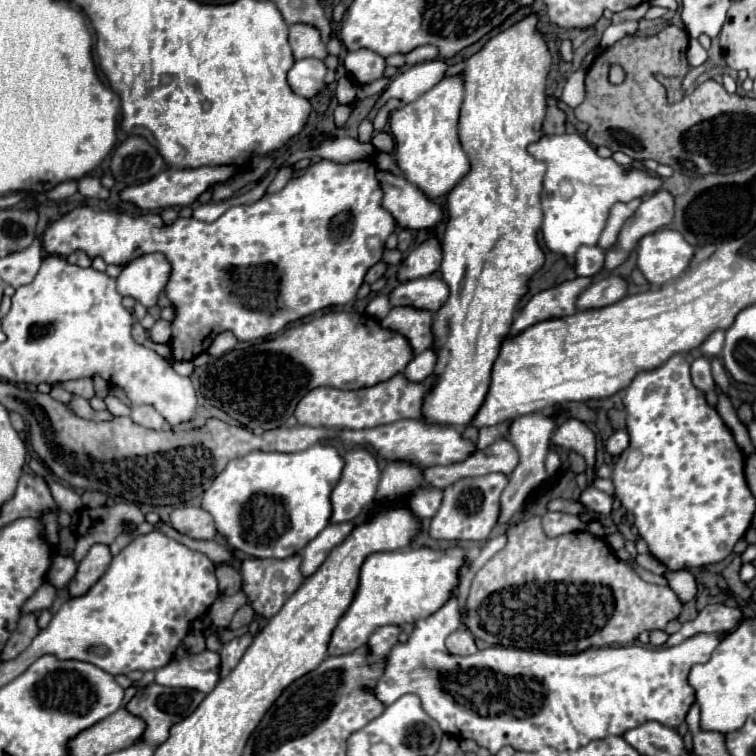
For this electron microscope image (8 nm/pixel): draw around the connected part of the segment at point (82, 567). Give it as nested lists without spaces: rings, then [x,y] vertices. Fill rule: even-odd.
[[[94,544],[88,554],[82,558],[82,562],[78,562],[78,572],[74,576],[74,580],[70,582],[70,596],[78,596],[78,594],[86,594],[86,590],[98,582],[98,578],[104,574],[104,570],[108,568],[112,560],[110,548],[106,544]]]

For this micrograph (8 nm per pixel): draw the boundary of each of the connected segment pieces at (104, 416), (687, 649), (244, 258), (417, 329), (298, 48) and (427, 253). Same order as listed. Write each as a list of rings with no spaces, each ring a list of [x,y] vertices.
[[[72,396],[72,400],[70,400],[70,404],[68,404],[78,416],[82,416],[82,418],[88,418],[88,420],[110,420],[112,418],[112,414],[110,412],[96,412],[96,410],[92,410],[92,406],[88,404],[88,400],[84,400],[84,398],[80,398],[80,396]]]
[[[452,596],[438,612],[418,620],[406,642],[392,646],[386,658],[386,668],[374,686],[374,694],[384,706],[390,706],[404,694],[416,694],[422,700],[424,710],[440,724],[442,732],[456,740],[470,738],[490,754],[496,754],[502,746],[534,752],[542,744],[556,750],[578,750],[592,740],[612,734],[622,736],[626,730],[652,720],[668,728],[678,728],[694,702],[694,688],[688,684],[690,668],[694,664],[706,664],[714,648],[726,638],[726,632],[702,632],[672,648],[664,646],[648,650],[644,646],[606,646],[588,648],[576,654],[546,654],[538,650],[492,646],[492,658],[462,658],[450,654],[444,644],[448,634],[458,628],[460,610]]]
[[[320,160],[309,166],[300,176],[290,178],[290,182],[280,192],[264,194],[258,202],[248,204],[248,206],[232,206],[218,220],[214,220],[210,224],[200,222],[196,218],[178,218],[170,226],[166,226],[166,222],[160,218],[158,212],[148,212],[148,214],[136,216],[126,212],[95,210],[88,205],[78,206],[78,208],[64,214],[60,220],[52,222],[46,228],[46,232],[44,232],[44,250],[50,256],[62,256],[62,258],[82,250],[92,260],[100,256],[106,264],[116,264],[116,266],[126,266],[132,260],[136,260],[138,256],[146,256],[146,254],[152,254],[152,252],[164,254],[168,258],[170,266],[172,266],[170,278],[168,278],[166,288],[164,288],[164,294],[172,302],[172,308],[174,308],[172,340],[170,340],[172,356],[170,356],[168,362],[176,364],[176,362],[194,360],[198,354],[206,352],[210,348],[214,336],[218,336],[218,334],[222,334],[226,330],[230,330],[238,338],[238,342],[261,340],[278,334],[292,322],[296,322],[300,318],[306,318],[306,316],[310,316],[310,314],[314,314],[314,312],[318,312],[318,310],[322,310],[326,306],[338,306],[338,304],[346,304],[346,302],[354,300],[360,284],[364,282],[364,274],[368,272],[370,266],[380,262],[382,252],[384,252],[384,242],[394,232],[394,226],[396,226],[392,214],[386,212],[380,206],[380,200],[382,200],[382,190],[380,190],[378,180],[376,180],[376,164],[374,164],[374,160],[358,160],[358,162],[350,162],[350,164],[336,164],[336,162],[330,162],[330,160]]]
[[[396,306],[382,320],[382,326],[404,334],[410,340],[414,354],[420,354],[432,346],[432,312],[430,310]]]
[[[294,24],[288,30],[288,40],[294,52],[294,58],[318,58],[324,60],[328,56],[326,52],[326,44],[322,42],[318,30],[314,30],[314,26],[306,26],[306,24]]]
[[[432,236],[414,250],[410,250],[410,254],[402,260],[398,280],[406,282],[422,276],[432,276],[440,268],[440,262],[442,262],[442,248],[438,238]]]

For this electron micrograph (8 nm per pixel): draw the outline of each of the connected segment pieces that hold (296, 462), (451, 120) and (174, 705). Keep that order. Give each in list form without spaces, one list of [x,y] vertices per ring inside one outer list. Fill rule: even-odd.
[[[314,444],[302,452],[250,452],[232,460],[204,492],[202,508],[214,518],[218,534],[248,558],[284,560],[314,540],[332,516],[330,494],[344,470],[344,458],[332,444]]]
[[[458,76],[444,78],[416,102],[392,112],[390,134],[394,138],[394,158],[402,176],[418,186],[430,200],[448,194],[468,172],[470,162],[458,140],[458,116],[464,84]]]
[[[150,684],[144,690],[138,690],[136,696],[130,700],[130,704],[126,706],[134,716],[142,718],[146,722],[146,732],[144,732],[144,742],[158,746],[162,742],[166,742],[170,726],[174,722],[182,722],[186,716],[190,716],[200,702],[204,700],[204,692],[198,690],[190,690],[190,688],[166,688],[166,686],[158,686],[158,684]]]

